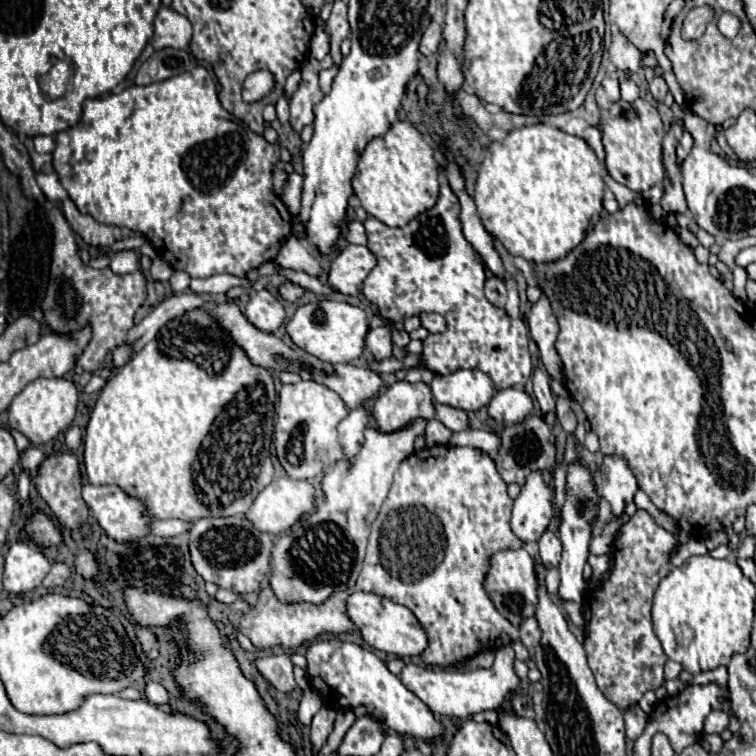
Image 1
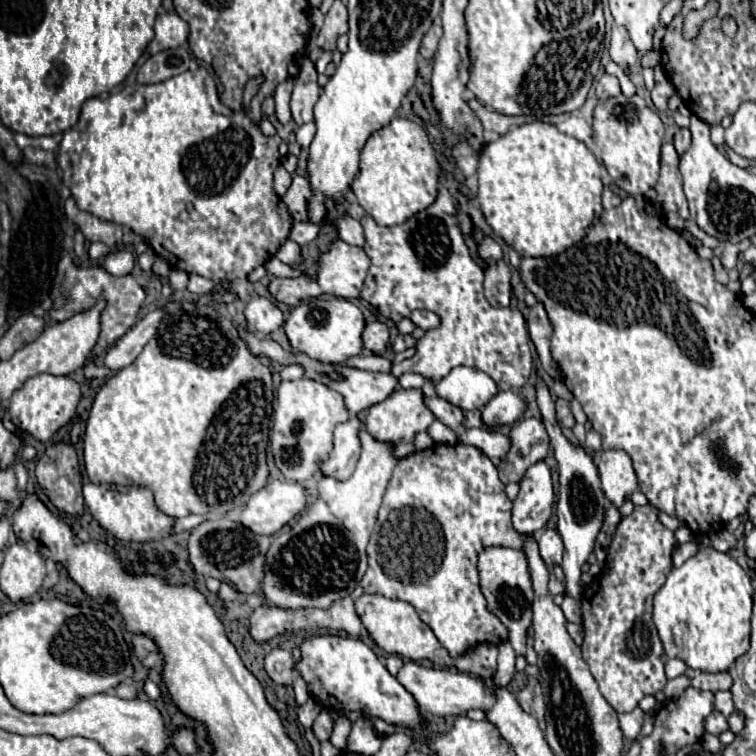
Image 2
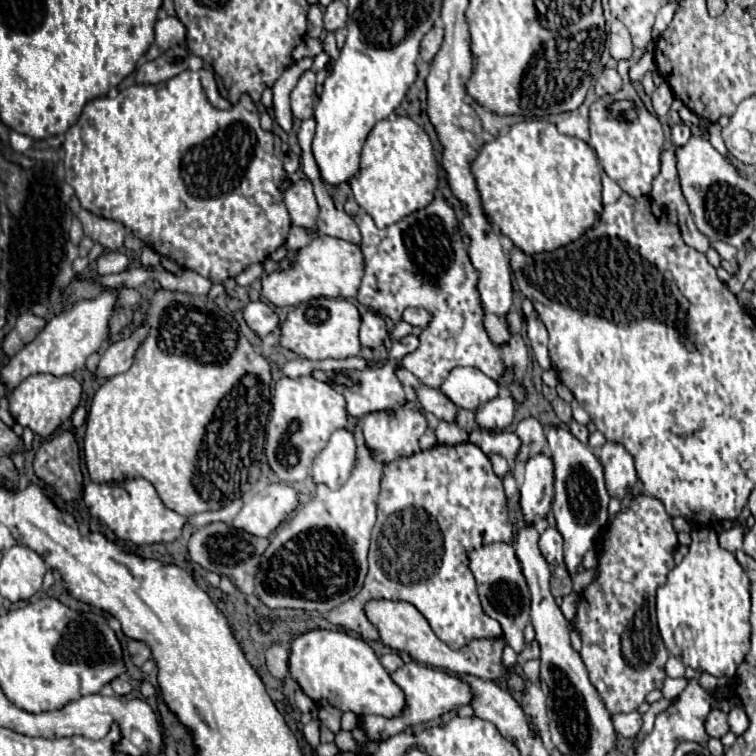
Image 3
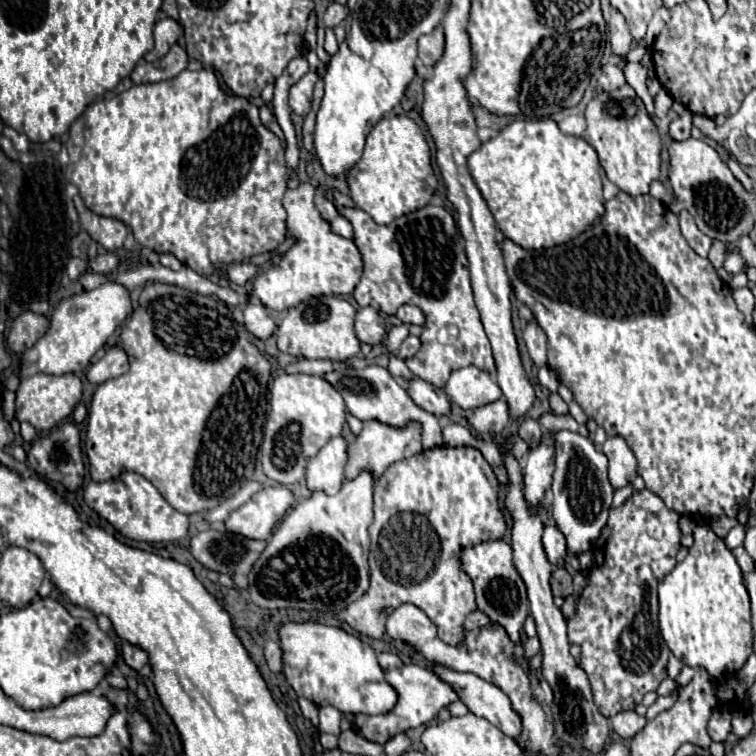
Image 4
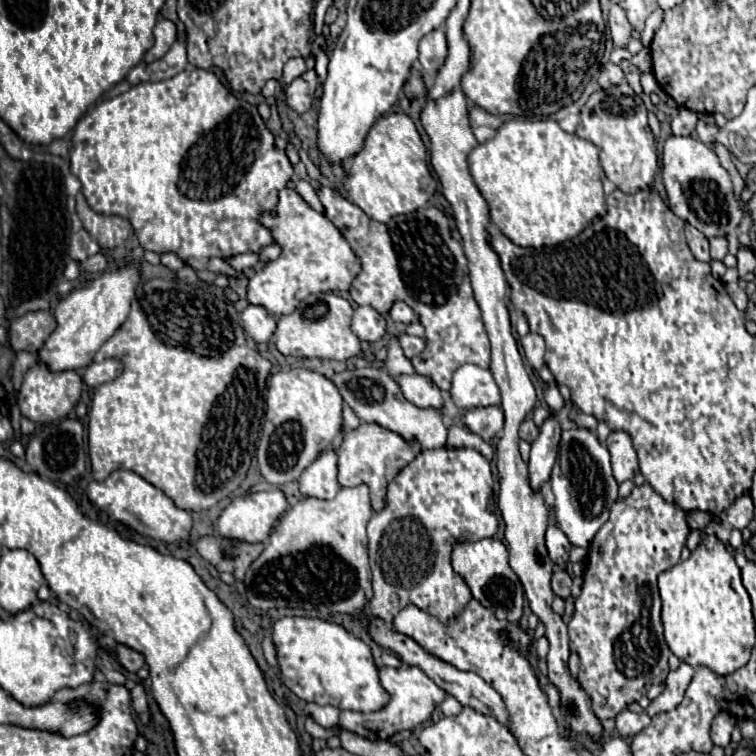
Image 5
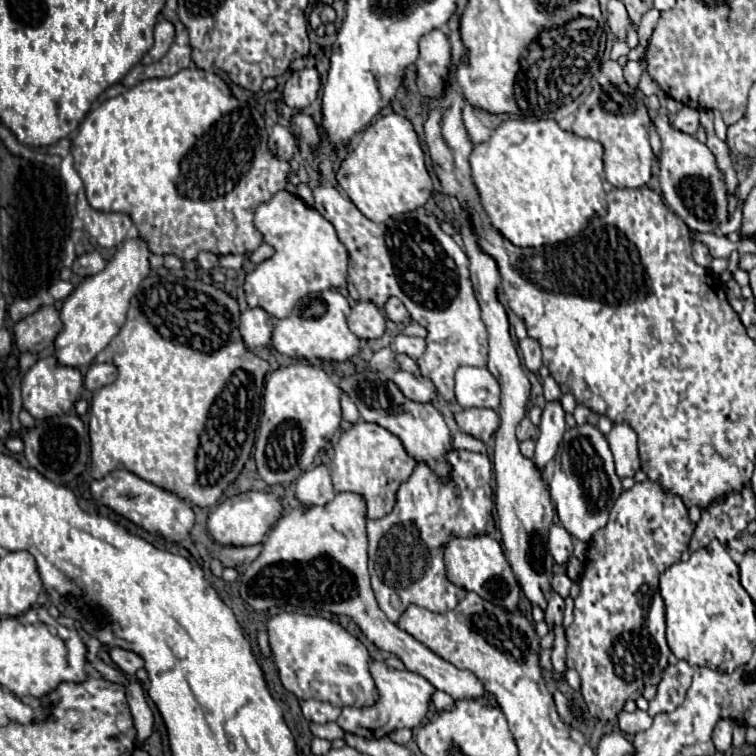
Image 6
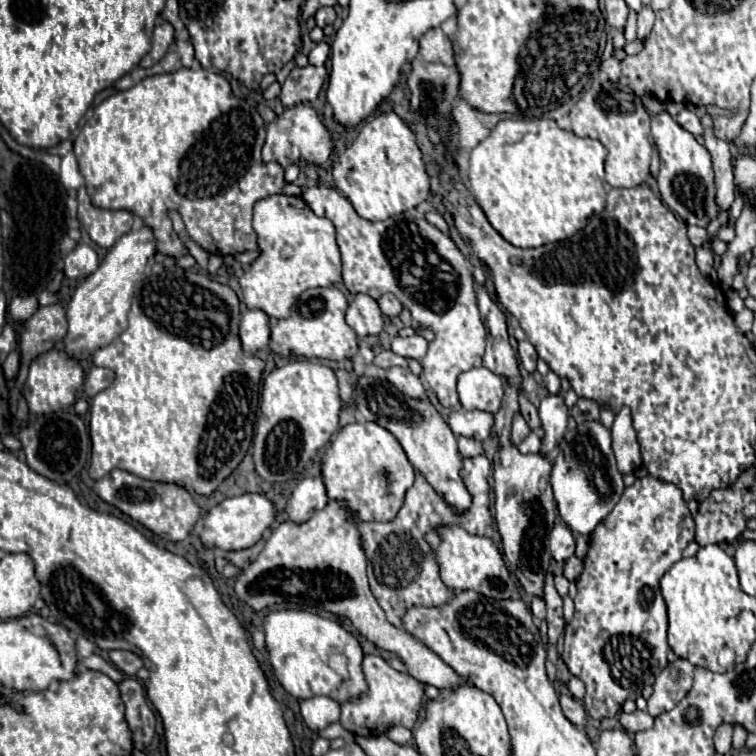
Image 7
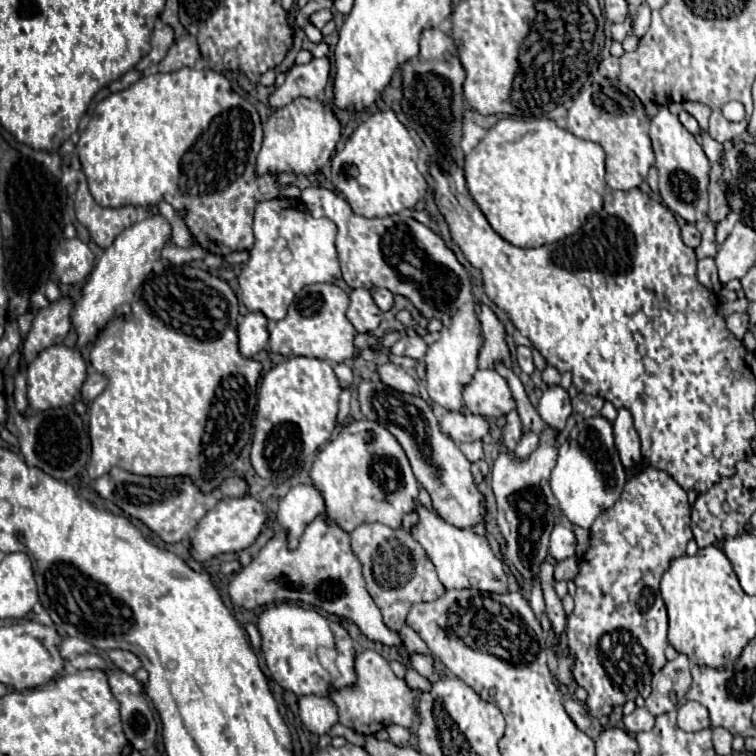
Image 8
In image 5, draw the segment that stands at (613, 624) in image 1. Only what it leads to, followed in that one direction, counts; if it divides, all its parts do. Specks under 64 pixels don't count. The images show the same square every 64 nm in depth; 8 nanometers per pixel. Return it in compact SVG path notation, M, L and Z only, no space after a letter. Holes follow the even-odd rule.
M646 482L634 486L628 498L618 500L608 522L598 530L592 546L588 548L588 564L584 570L582 594L576 598L576 610L568 624L570 652L580 656L580 686L592 700L592 710L600 720L616 718L630 702L640 700L646 694L648 684L662 684L668 674L670 648L664 642L664 628L660 622L660 594L656 578L660 572L680 562L680 552L686 546L690 534L686 512L674 502L664 502L656 490Z

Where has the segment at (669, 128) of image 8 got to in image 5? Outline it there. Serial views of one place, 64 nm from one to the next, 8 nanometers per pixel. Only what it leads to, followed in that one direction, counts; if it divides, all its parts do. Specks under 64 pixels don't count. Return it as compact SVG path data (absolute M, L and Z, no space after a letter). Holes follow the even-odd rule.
M668 136L664 142L664 154L662 154L662 180L664 180L664 188L668 194L668 206L670 210L686 220L690 226L698 228L704 236L728 236L736 230L736 226L746 218L746 208L740 206L740 200L734 196L732 192L732 182L728 172L720 166L716 152L702 144L700 140L692 138L692 136Z

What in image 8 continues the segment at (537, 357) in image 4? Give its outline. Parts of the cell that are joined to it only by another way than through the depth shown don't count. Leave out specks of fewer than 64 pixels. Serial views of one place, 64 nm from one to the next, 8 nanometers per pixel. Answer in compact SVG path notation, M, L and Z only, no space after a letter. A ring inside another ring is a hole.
M526 346L516 348L516 362L524 374L532 374L536 370L534 362L532 362L532 352Z

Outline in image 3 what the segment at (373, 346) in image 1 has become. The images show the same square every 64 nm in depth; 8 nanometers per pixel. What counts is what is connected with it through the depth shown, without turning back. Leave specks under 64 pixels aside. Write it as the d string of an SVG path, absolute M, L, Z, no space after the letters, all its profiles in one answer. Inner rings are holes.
M366 310L360 316L360 342L362 342L362 346L378 348L380 344L384 344L386 338L388 338L386 322L374 310Z

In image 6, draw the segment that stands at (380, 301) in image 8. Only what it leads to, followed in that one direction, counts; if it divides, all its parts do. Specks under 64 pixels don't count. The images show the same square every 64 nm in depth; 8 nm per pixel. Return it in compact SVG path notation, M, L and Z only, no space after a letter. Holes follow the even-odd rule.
M388 298L388 302L384 304L384 312L386 312L386 316L392 320L392 322L404 322L404 320L408 320L410 318L410 314L406 312L406 308L404 308L404 304L398 300L398 298Z

